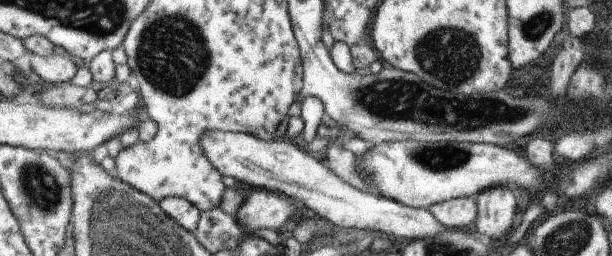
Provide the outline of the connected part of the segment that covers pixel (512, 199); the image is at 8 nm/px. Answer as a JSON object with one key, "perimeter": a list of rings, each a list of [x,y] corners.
{"perimeter":[[[492,186],[480,190],[474,197],[477,215],[474,230],[489,240],[498,240],[512,230],[518,210],[526,210],[530,198],[520,188]]]}

